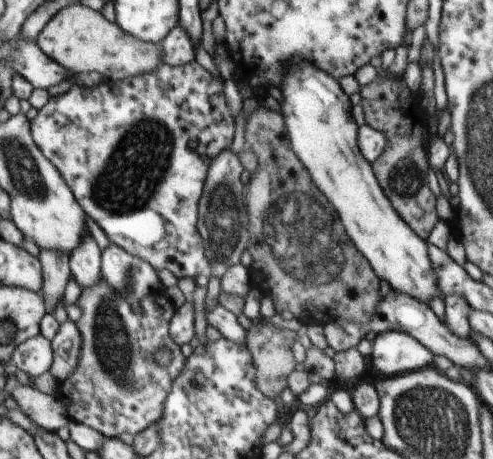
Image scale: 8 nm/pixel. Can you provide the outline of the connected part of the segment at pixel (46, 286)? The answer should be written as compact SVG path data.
M41 250L37 257L43 268L41 294L44 296L46 312L52 315L58 302L63 300L66 285L71 277L69 256L61 252Z

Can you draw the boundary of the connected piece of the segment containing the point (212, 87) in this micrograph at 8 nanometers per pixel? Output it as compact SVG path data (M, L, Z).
M195 60L189 62L188 64L185 64L184 66L179 67L173 67L169 64L162 62L157 66L157 69L154 69L151 73L131 76L121 81L104 80L103 83L100 83L98 86L92 87L91 89L89 89L88 87L79 87L78 85L72 85L68 92L62 95L57 95L55 97L50 97L48 99L48 102L46 103L46 106L44 106L44 108L41 108L38 111L37 116L32 121L33 139L41 148L41 151L45 153L45 156L49 157L49 159L53 161L56 167L62 172L62 176L64 176L64 179L69 184L70 188L72 188L73 195L77 197L77 200L81 204L81 207L85 210L86 214L88 214L88 216L90 216L90 218L92 218L92 220L94 220L94 222L96 222L96 224L98 224L98 226L102 228L102 230L108 237L108 240L111 243L118 245L120 248L123 248L124 250L126 250L126 252L129 252L130 254L133 254L134 256L145 260L146 262L148 262L148 264L151 264L157 271L162 270L163 268L166 268L166 270L170 270L170 272L172 272L172 274L175 274L178 279L185 276L191 276L192 278L195 278L198 275L203 275L207 277L211 276L211 266L209 260L206 258L203 240L198 230L198 205L200 197L202 196L204 190L204 183L207 177L209 164L220 153L226 151L226 148L228 148L228 146L232 144L232 140L234 140L234 117L233 114L230 112L230 109L228 108L226 100L224 100L224 83L220 82L220 79L222 78L212 78L212 74L208 74L208 72L206 72L206 70L204 70L204 68L202 68L202 66L200 66L200 64L198 64L198 62Z

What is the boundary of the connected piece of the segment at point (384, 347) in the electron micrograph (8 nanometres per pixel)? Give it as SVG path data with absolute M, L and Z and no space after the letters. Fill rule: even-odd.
M390 329L377 333L368 367L387 377L433 366L432 358L432 352L413 336Z

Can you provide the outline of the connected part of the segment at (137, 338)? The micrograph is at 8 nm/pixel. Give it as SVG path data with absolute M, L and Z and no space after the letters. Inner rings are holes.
M104 278L93 287L82 290L78 302L82 316L75 322L83 336L79 363L69 380L58 385L54 396L67 408L72 420L96 429L107 438L117 438L124 432L138 435L161 420L165 400L169 398L175 379L185 367L186 348L181 350L169 332L175 308L165 300L153 296L144 297L138 306L134 306L110 287ZM158 348L167 348L172 352L169 366L162 368L156 364L154 352Z

